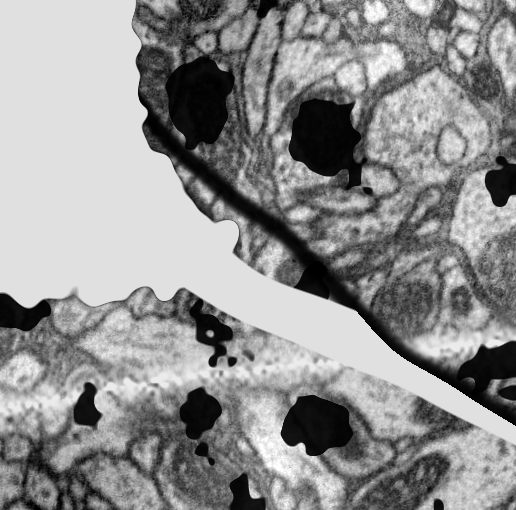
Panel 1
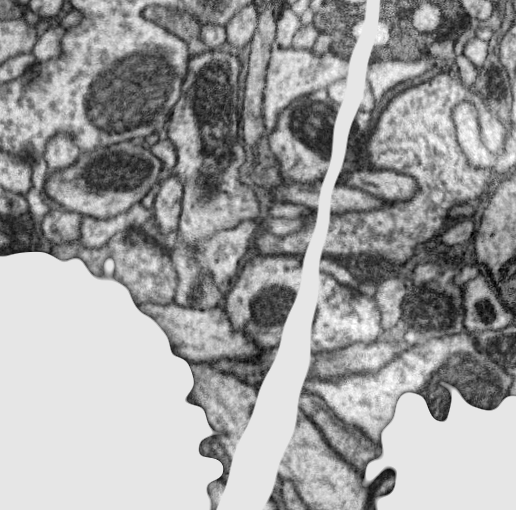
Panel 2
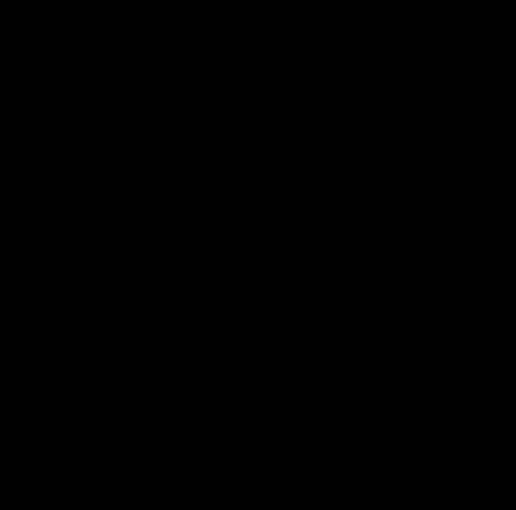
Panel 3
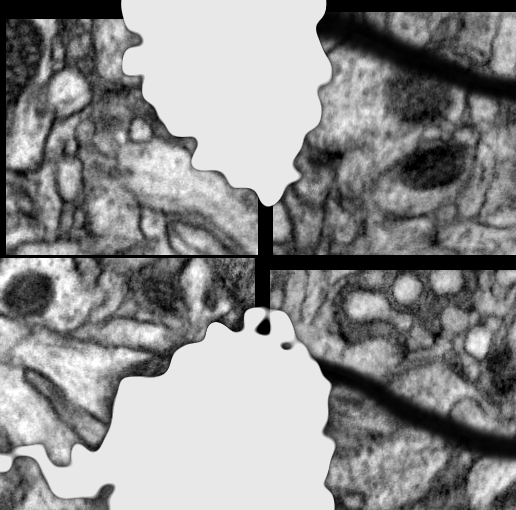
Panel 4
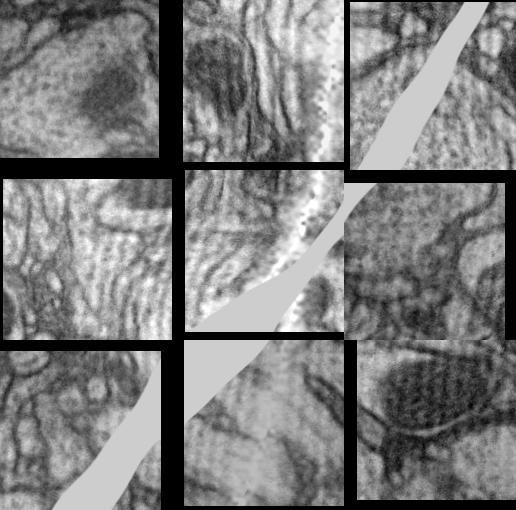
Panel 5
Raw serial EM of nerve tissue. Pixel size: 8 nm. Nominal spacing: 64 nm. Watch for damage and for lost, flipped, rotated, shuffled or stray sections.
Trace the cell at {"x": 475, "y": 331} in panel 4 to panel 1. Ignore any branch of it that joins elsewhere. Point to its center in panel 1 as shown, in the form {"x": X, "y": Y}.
{"x": 466, "y": 43}

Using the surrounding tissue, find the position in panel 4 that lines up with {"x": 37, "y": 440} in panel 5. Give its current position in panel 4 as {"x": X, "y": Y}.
{"x": 82, "y": 185}

